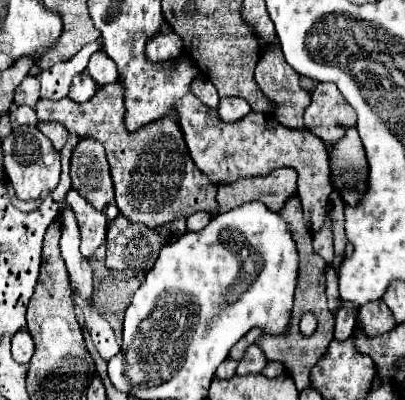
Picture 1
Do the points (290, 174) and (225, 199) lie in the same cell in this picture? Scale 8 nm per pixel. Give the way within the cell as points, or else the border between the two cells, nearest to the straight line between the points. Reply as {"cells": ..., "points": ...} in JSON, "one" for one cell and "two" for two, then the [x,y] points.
{"cells":"one","points":[[251,189]]}

